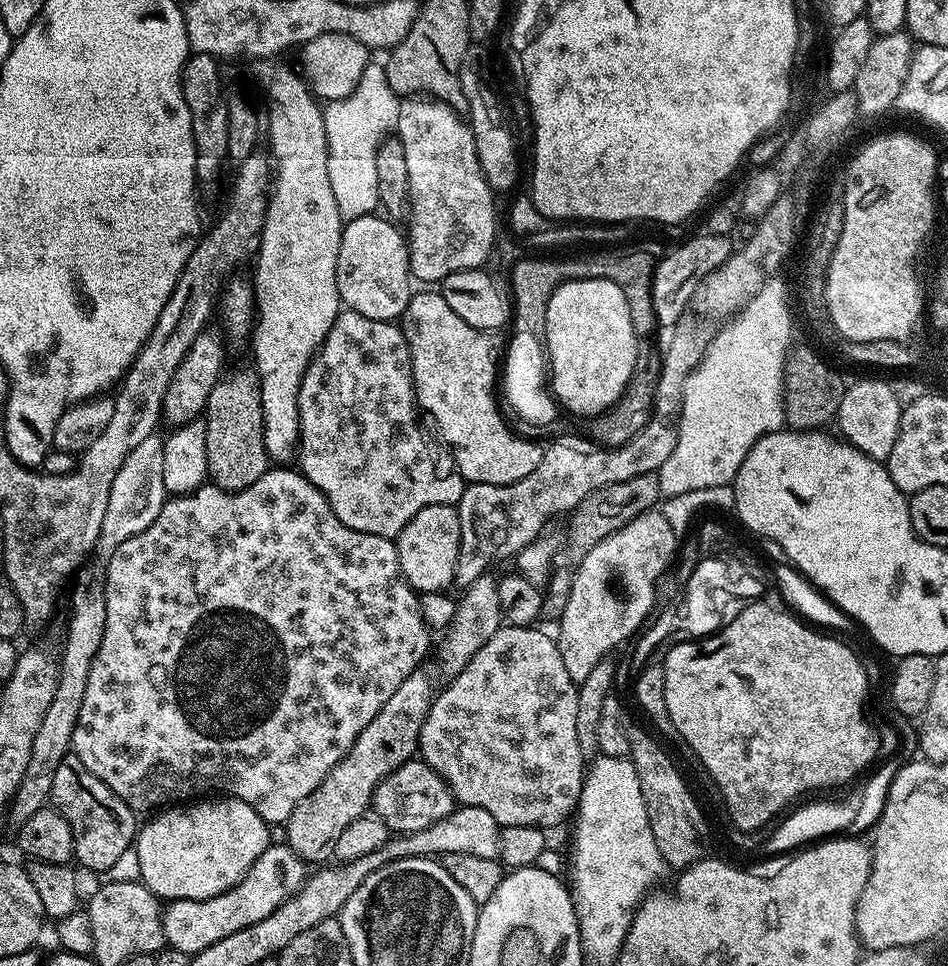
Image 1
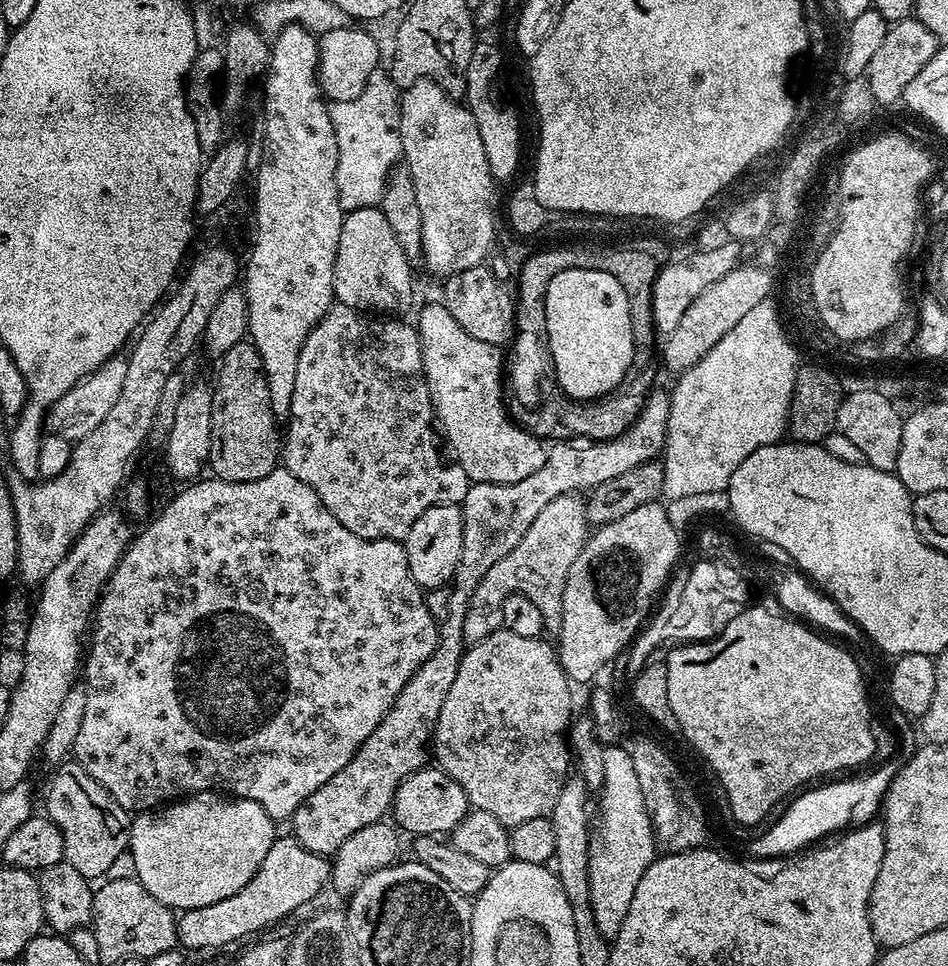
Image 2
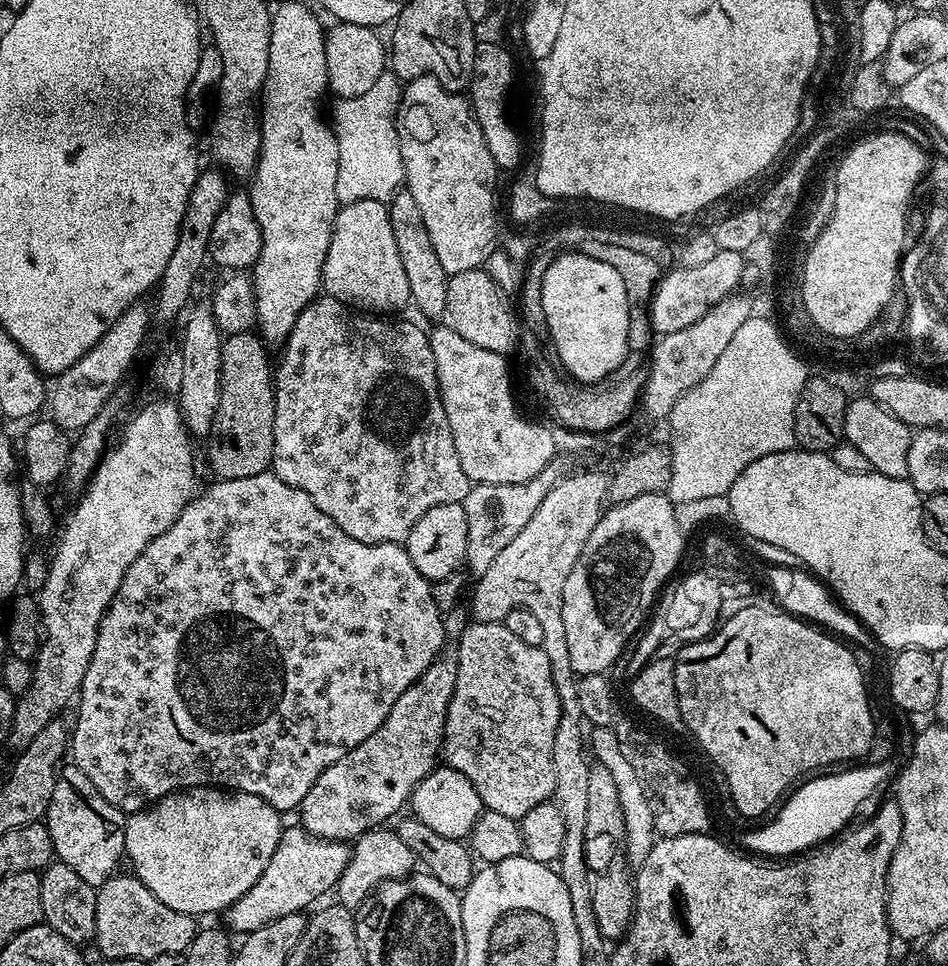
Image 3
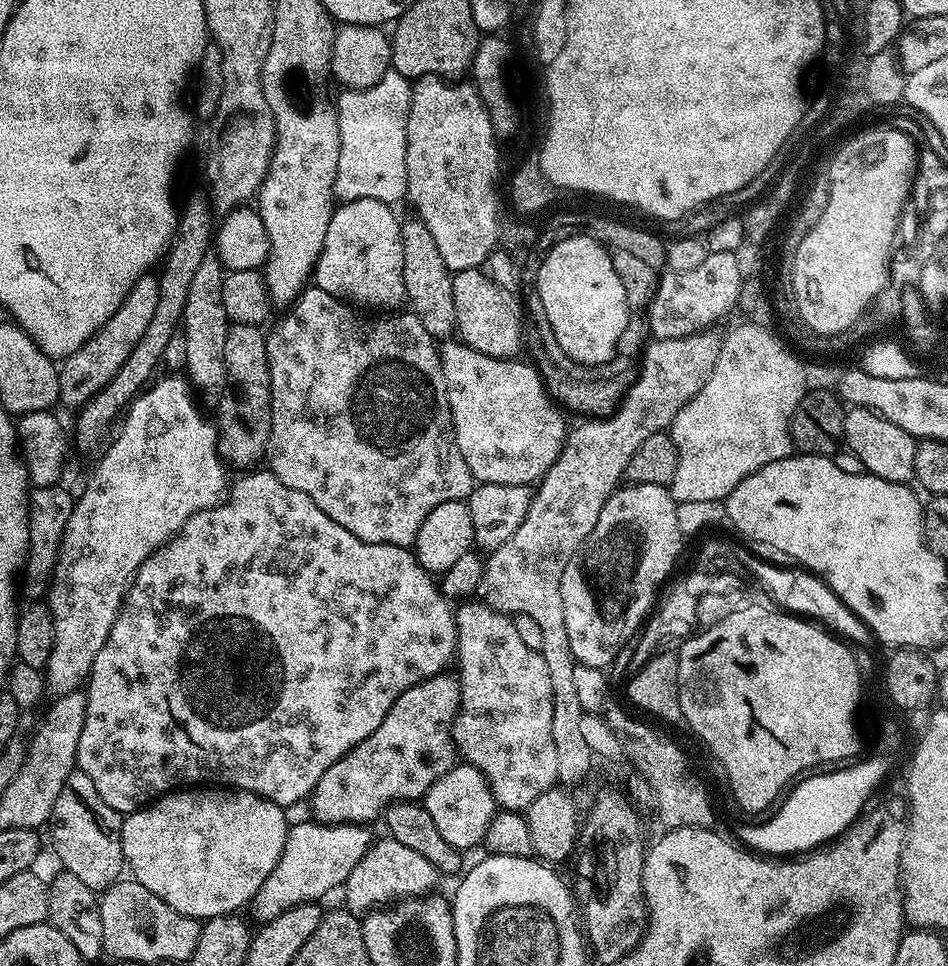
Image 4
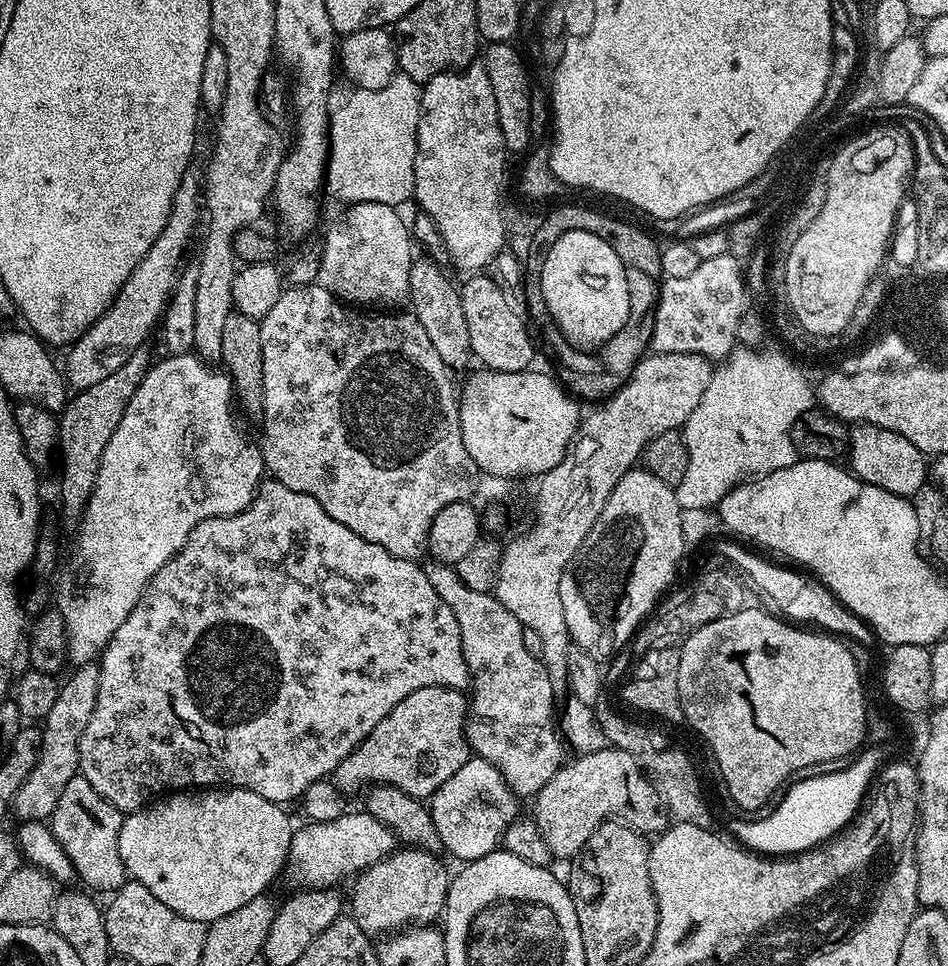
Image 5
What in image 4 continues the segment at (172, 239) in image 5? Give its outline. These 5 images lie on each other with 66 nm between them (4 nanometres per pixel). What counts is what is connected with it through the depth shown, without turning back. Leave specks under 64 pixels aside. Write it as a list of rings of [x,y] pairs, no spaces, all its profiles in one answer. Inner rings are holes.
[[[152,274],[143,276],[130,290],[130,294],[126,294],[119,310],[77,352],[63,357],[58,368],[61,405],[65,404],[66,407],[72,408],[71,410],[79,410],[110,382],[110,378],[114,378],[114,374],[118,374],[118,366],[122,366],[122,362],[130,358],[130,350],[138,346],[138,338],[142,338],[146,326],[150,326],[150,317],[158,307],[159,293],[159,279]]]

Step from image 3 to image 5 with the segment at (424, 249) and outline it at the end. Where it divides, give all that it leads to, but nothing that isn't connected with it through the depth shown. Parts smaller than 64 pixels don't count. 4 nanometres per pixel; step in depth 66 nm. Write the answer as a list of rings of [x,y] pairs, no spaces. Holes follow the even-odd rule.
[[[424,258],[428,260],[413,259],[410,266],[410,282],[409,294],[407,299],[412,304],[410,308],[411,315],[418,318],[418,322],[422,322],[422,330],[426,330],[426,335],[430,338],[430,343],[434,346],[434,350],[438,350],[438,358],[442,358],[442,362],[446,362],[446,366],[450,370],[456,368],[464,368],[468,364],[468,360],[473,359],[472,347],[470,346],[470,333],[466,331],[466,314],[462,314],[462,298],[460,297],[457,285],[452,285],[448,281],[448,276],[435,264],[435,259]]]

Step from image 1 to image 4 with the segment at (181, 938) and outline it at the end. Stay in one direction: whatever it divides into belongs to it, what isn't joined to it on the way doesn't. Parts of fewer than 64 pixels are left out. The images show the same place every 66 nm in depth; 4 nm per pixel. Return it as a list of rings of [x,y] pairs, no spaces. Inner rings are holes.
[[[307,818],[301,824],[293,823],[288,829],[286,846],[270,874],[266,874],[266,882],[258,886],[258,894],[254,894],[250,905],[251,919],[260,924],[269,924],[278,914],[290,910],[299,904],[315,904],[323,901],[323,896],[328,896],[332,891],[339,889],[350,878],[350,870],[362,862],[369,848],[374,843],[372,828],[362,824],[321,824],[315,819]]]

